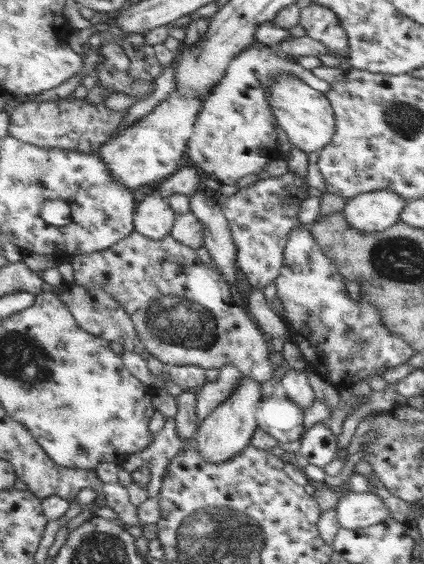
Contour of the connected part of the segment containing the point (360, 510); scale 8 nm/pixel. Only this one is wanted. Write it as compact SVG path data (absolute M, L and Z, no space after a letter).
M346 493L338 499L336 517L338 525L344 529L362 529L374 527L390 517L390 509L386 507L384 499L376 493Z

